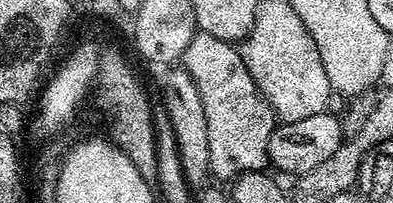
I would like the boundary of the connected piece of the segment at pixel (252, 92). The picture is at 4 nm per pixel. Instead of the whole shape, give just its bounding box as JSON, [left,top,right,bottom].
[182,32,274,180]

